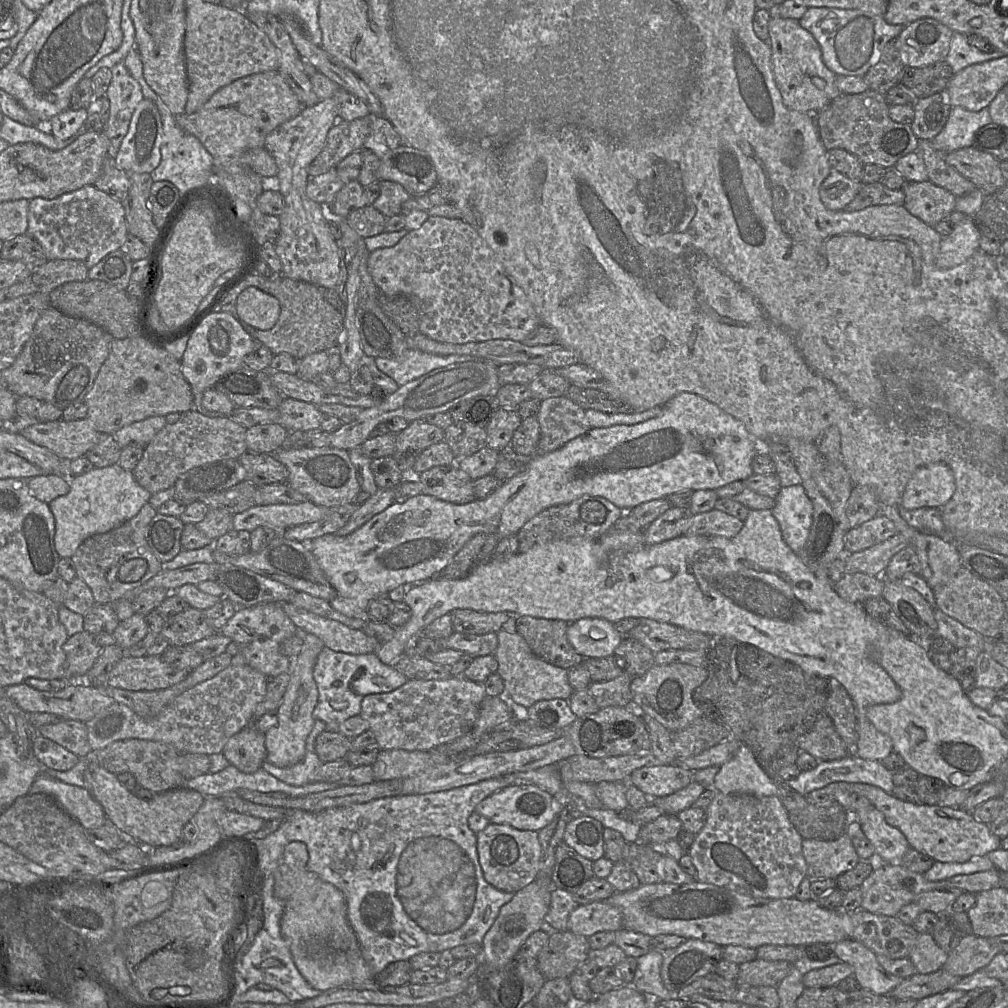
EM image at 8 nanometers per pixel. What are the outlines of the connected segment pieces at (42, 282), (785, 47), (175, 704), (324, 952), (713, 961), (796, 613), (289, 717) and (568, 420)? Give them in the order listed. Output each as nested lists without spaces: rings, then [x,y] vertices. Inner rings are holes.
[[[72,259],[48,260],[39,268],[32,269],[31,278],[38,292],[48,295],[52,290],[68,282],[88,279],[88,268],[84,263]]]
[[[775,14],[768,27],[773,74],[784,104],[799,112],[818,114],[841,94],[835,83],[836,74],[822,60],[819,44],[796,19],[786,19]]]
[[[248,664],[229,665],[214,677],[203,681],[177,696],[159,715],[145,719],[126,705],[114,702],[86,722],[87,737],[92,751],[101,750],[112,742],[123,739],[160,741],[172,745],[180,754],[216,754],[223,751],[228,740],[252,723],[256,706],[266,694],[268,678]]]
[[[292,841],[284,848],[274,871],[274,894],[284,905],[280,920],[281,935],[288,944],[298,971],[312,988],[320,992],[372,980],[374,977],[362,956],[358,938],[348,920],[344,894],[334,885],[308,870],[307,861],[306,845],[299,841]]]
[[[687,939],[676,948],[663,952],[661,979],[664,986],[671,991],[679,991],[698,978],[715,972],[716,964],[722,959],[722,947],[699,939]]]
[[[750,509],[748,517],[744,521],[741,531],[732,538],[722,536],[686,536],[681,535],[661,543],[649,545],[644,540],[643,531],[621,531],[611,529],[603,537],[597,540],[573,537],[552,542],[540,543],[528,551],[516,553],[511,556],[493,556],[490,559],[475,565],[467,576],[460,579],[447,579],[436,576],[419,585],[409,588],[404,597],[404,602],[411,608],[410,619],[401,627],[396,628],[394,636],[387,642],[381,644],[374,652],[377,657],[387,665],[393,665],[402,655],[408,653],[408,648],[413,640],[422,633],[424,628],[435,619],[449,614],[456,609],[471,609],[478,612],[513,612],[524,616],[533,616],[546,619],[560,619],[566,622],[573,622],[581,618],[603,618],[611,623],[624,618],[654,619],[659,622],[674,624],[691,631],[705,633],[714,639],[729,638],[740,643],[747,643],[758,647],[776,657],[792,661],[801,666],[804,671],[837,680],[849,693],[856,715],[857,743],[855,754],[863,759],[882,761],[893,751],[892,739],[878,731],[870,722],[867,716],[868,709],[877,704],[888,704],[898,701],[902,692],[885,669],[870,657],[871,645],[886,630],[890,630],[879,621],[872,618],[864,609],[862,604],[845,601],[834,590],[834,587],[820,580],[815,572],[810,570],[784,541],[780,525],[770,509]]]
[[[304,634],[299,654],[291,658],[290,681],[276,710],[278,722],[265,732],[266,761],[277,767],[290,767],[301,761],[306,751],[306,739],[314,725],[313,710],[318,702],[318,689],[313,678],[317,657],[324,647],[321,639]]]
[[[567,395],[543,400],[537,418],[540,424],[538,453],[557,450],[591,429],[586,410]]]

